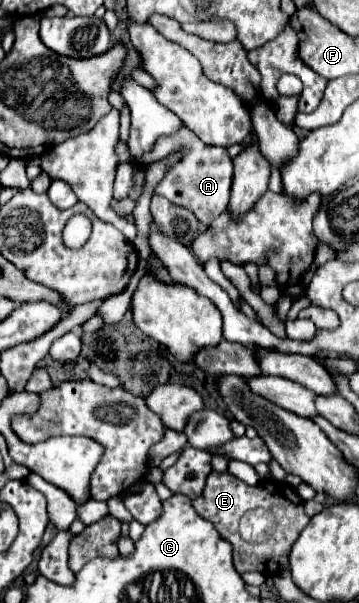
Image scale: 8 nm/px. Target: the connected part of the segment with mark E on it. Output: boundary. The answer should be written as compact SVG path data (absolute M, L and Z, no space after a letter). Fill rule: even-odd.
M212 472L208 476L202 496L192 500L194 510L204 520L212 522L218 534L234 546L234 568L238 570L238 574L244 574L248 570L256 570L262 574L278 574L288 568L288 552L296 542L296 538L300 536L300 530L310 522L310 518L304 514L302 504L304 502L290 486L282 486L276 482L260 482L258 486L248 486L238 478L234 478L230 472ZM256 508L272 510L274 514L274 528L266 534L264 542L248 542L242 540L238 534L240 518Z

